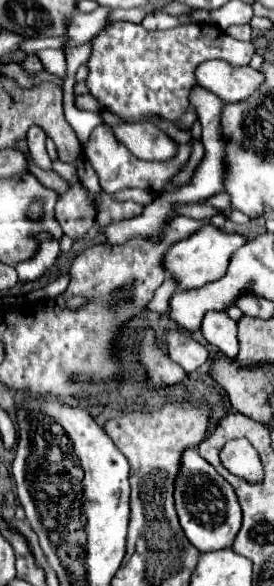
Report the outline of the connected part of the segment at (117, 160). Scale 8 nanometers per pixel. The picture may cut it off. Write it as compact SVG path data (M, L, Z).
M100 124L92 130L90 138L82 144L82 154L84 158L92 164L92 168L96 170L98 178L100 178L100 186L104 192L112 194L124 188L144 188L144 190L152 190L152 192L160 192L164 186L182 169L184 162L190 156L190 144L182 144L186 146L179 147L177 154L164 162L148 162L148 160L138 160L134 154L130 154L130 150L118 142L118 138L114 136L112 128L108 124Z

